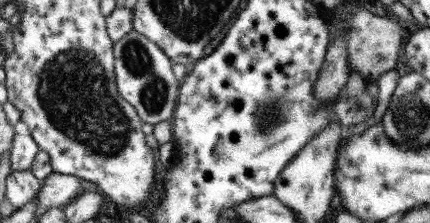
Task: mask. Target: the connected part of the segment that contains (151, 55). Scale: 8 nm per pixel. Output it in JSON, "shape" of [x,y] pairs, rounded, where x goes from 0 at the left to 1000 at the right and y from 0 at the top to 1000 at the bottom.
{"shape":[[[307,135],[267,184],[267,242],[272,381],[284,439],[321,493],[337,552],[363,561],[398,538],[416,462],[423,363],[405,345],[402,278],[384,224],[335,148]]]}

